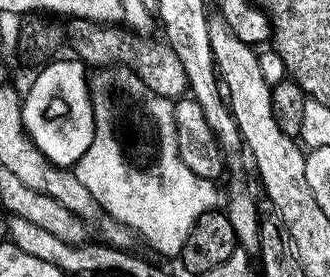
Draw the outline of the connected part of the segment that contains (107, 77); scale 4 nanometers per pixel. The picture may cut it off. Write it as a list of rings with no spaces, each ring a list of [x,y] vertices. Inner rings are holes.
[[[102,67],[95,73],[98,74],[89,78],[90,98],[94,104],[94,138],[88,151],[84,151],[84,155],[78,160],[82,169],[73,166],[72,172],[76,176],[82,173],[80,183],[88,187],[88,191],[96,199],[96,203],[100,203],[105,213],[127,225],[141,240],[143,237],[156,252],[177,258],[196,219],[217,206],[214,205],[218,201],[218,193],[214,190],[215,182],[200,179],[196,171],[188,171],[188,167],[184,167],[178,150],[174,101],[171,98],[156,95],[146,86],[146,81],[140,79],[138,73],[125,67]],[[119,107],[128,109],[128,119],[130,111],[140,111],[140,115],[156,115],[160,119],[158,123],[164,137],[160,167],[148,173],[138,173],[136,179],[132,179],[132,171],[122,171],[122,165],[126,165],[128,169],[128,163],[130,169],[134,169],[134,161],[130,159],[122,163],[114,145],[116,135],[108,131],[108,125],[114,119],[114,111]],[[132,183],[136,183],[136,187],[132,187]]]

